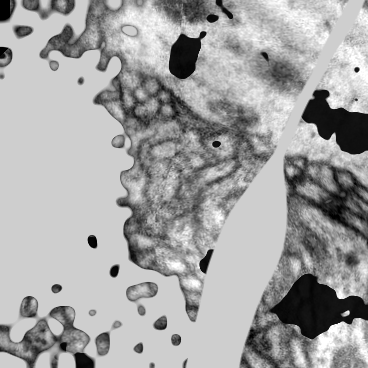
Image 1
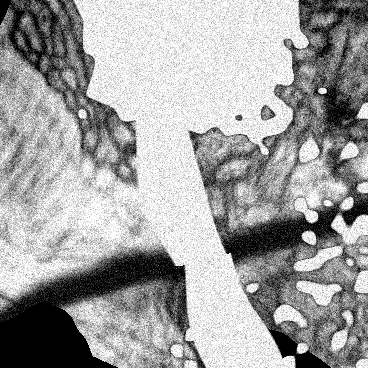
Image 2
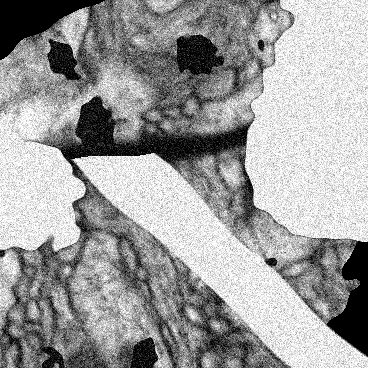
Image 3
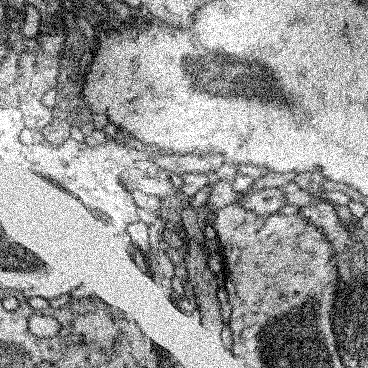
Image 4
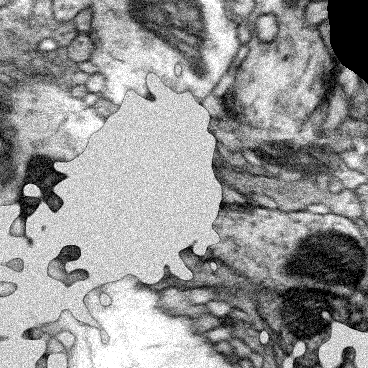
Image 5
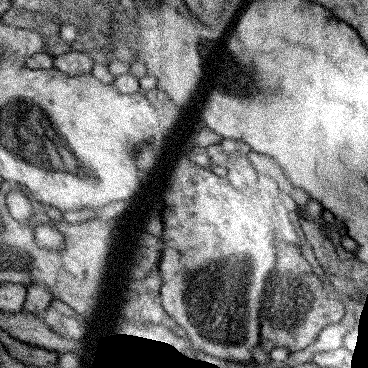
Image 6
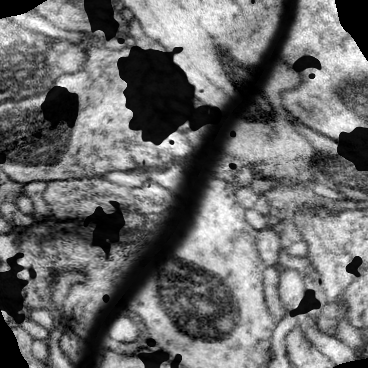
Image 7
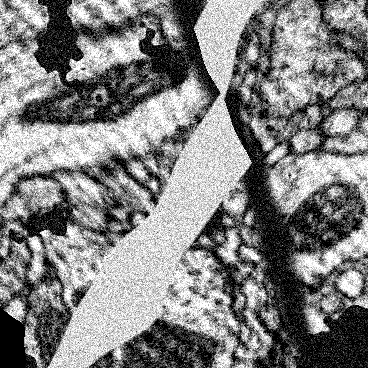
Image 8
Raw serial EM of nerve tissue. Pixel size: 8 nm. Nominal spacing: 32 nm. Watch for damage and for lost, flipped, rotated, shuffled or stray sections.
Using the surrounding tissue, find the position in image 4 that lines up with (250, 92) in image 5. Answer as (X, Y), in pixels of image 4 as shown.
(107, 311)

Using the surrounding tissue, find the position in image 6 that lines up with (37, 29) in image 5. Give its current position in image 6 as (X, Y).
(50, 18)

